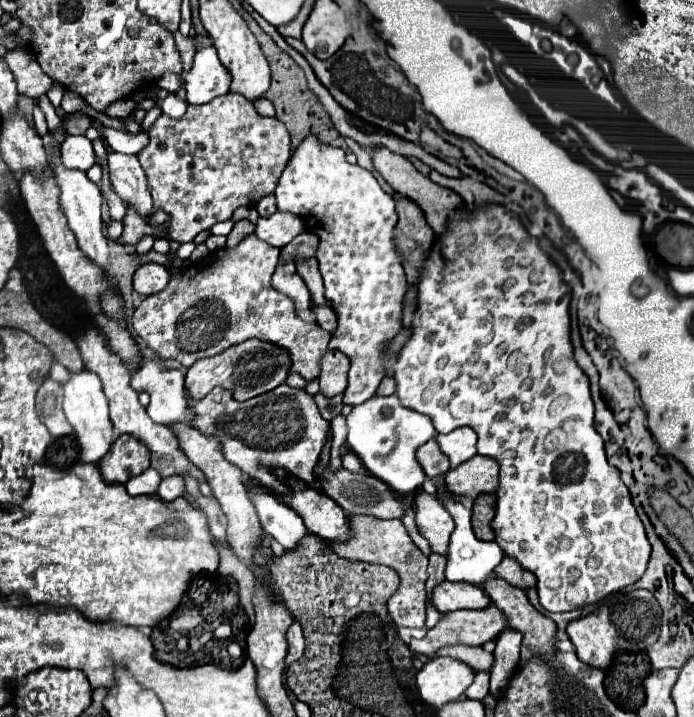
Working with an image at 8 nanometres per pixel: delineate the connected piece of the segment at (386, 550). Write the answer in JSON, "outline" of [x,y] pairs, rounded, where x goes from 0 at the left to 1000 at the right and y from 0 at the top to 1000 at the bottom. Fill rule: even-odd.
{"outline":[[[501,718],[501,732],[507,741],[507,749],[501,755],[470,755],[487,777],[496,777],[501,782],[522,782],[522,785],[545,785],[559,788],[576,802],[576,819],[573,824],[559,835],[559,858],[565,861],[571,874],[611,874],[614,866],[614,791],[617,777],[611,777],[594,752],[588,749],[582,732],[576,724],[548,727],[533,718]]]}

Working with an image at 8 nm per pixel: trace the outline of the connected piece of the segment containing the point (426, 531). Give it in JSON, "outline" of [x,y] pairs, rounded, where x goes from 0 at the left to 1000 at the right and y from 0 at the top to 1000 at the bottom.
{"outline":[[[602,682],[597,688],[597,702],[599,702],[602,741],[620,755],[620,763],[625,771],[640,774],[646,766],[648,746],[654,741],[651,718],[625,690],[617,690],[611,682]]]}

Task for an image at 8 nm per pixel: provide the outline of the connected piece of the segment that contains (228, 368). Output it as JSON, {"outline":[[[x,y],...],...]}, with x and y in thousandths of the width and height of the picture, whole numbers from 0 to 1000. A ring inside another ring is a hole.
{"outline":[[[357,473],[346,481],[337,481],[334,487],[326,487],[323,492],[314,492],[311,498],[297,498],[282,503],[268,520],[268,548],[277,556],[288,556],[300,551],[308,540],[323,540],[337,551],[340,559],[354,559],[406,537],[409,529],[415,526],[415,515],[418,503],[409,487],[386,481],[380,476]]]}

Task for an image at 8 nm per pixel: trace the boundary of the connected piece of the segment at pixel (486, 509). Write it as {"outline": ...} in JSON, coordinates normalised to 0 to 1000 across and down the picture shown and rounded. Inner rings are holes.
{"outline":[[[697,688],[686,693],[683,699],[683,715],[680,715],[680,735],[689,752],[695,755],[712,755],[712,738],[709,724],[715,715],[715,688]]]}

